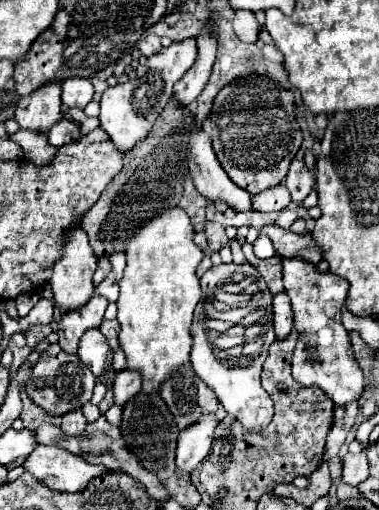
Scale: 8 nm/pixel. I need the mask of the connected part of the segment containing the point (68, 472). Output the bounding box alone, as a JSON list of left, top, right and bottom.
[23,445,107,493]

